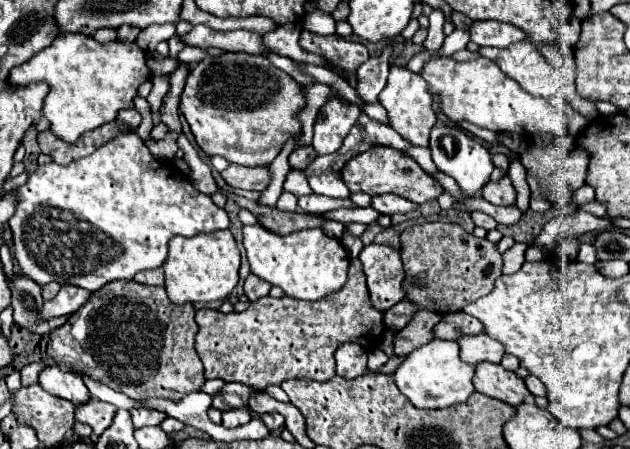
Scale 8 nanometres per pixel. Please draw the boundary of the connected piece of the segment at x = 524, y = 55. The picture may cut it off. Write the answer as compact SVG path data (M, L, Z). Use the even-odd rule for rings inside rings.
M514 43L514 45L508 45L504 49L498 49L498 47L480 47L480 55L492 59L508 77L516 79L528 93L536 95L536 97L552 97L556 95L558 91L562 91L564 97L568 97L570 105L582 115L586 117L588 121L598 117L598 109L592 101L586 101L586 99L580 99L576 95L576 89L574 89L574 77L576 73L570 71L570 69L564 69L564 67L554 67L550 63L546 63L540 53L530 45L530 43Z

